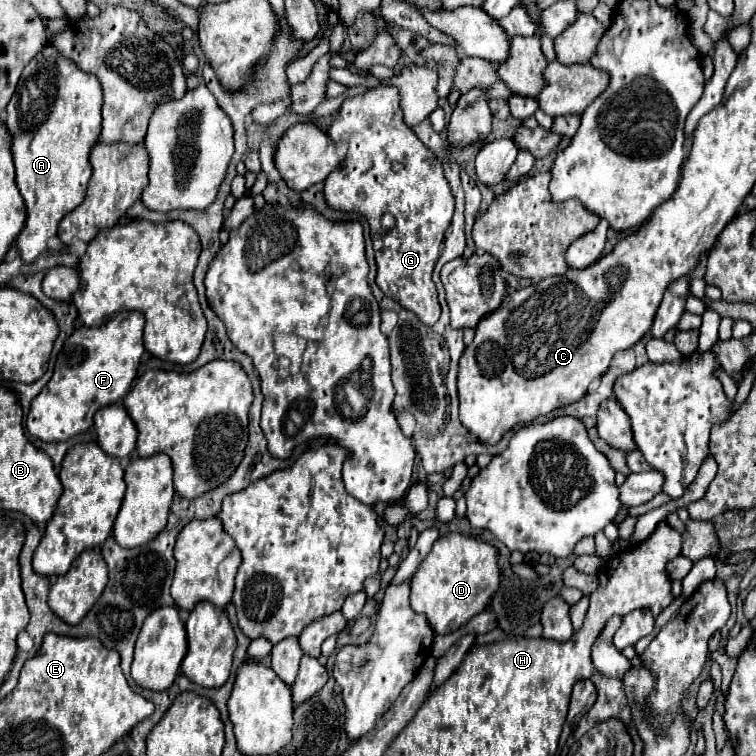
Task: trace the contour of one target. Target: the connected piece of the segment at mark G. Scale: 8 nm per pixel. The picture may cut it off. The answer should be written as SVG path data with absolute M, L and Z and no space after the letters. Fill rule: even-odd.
M373 86L363 94L347 96L329 124L327 136L349 146L343 162L325 178L327 206L359 212L369 220L379 288L389 298L393 298L393 288L397 288L395 300L399 298L401 306L415 312L427 326L435 324L441 306L431 274L455 204L439 158L403 122L395 86ZM393 164L401 164L401 170L395 172ZM385 212L395 216L395 226L381 226Z

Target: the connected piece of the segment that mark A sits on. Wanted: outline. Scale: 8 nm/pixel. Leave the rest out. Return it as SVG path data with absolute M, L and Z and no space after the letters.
M45 44L41 52L25 66L17 90L7 104L5 118L7 132L11 134L11 154L17 168L17 186L27 206L27 220L19 236L15 238L15 246L19 248L21 262L31 264L41 252L47 250L47 240L57 234L57 226L65 214L75 210L77 204L83 202L87 182L91 178L89 152L97 142L97 134L101 130L101 86L91 74L85 74L73 66L67 58L61 58L53 46Z

